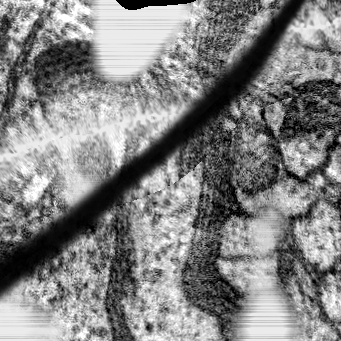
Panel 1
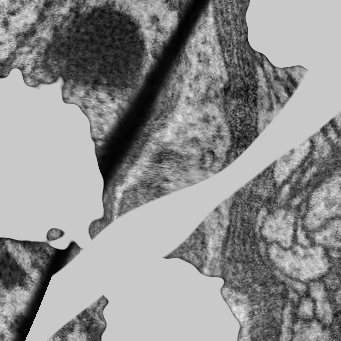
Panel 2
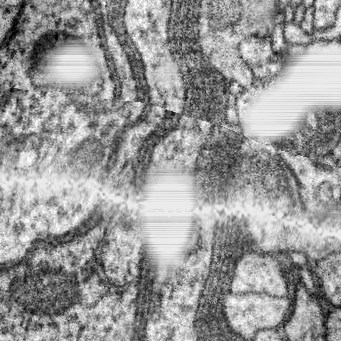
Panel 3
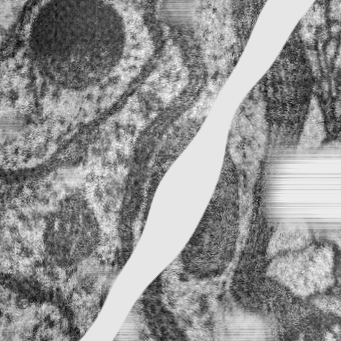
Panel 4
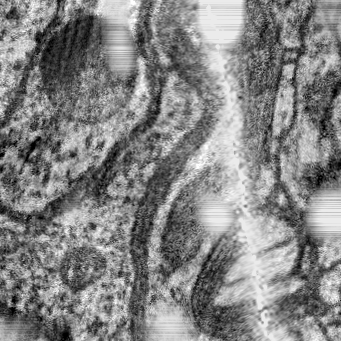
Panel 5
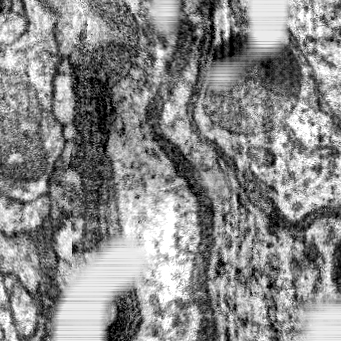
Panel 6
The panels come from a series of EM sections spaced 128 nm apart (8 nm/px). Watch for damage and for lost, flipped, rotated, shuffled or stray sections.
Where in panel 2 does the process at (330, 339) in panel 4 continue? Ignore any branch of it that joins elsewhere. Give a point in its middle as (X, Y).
(306, 308)

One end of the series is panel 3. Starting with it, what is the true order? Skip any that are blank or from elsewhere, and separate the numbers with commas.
3, 1, 6, 5, 4, 2

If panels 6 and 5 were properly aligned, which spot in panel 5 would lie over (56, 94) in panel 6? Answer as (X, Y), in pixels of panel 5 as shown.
(283, 92)

